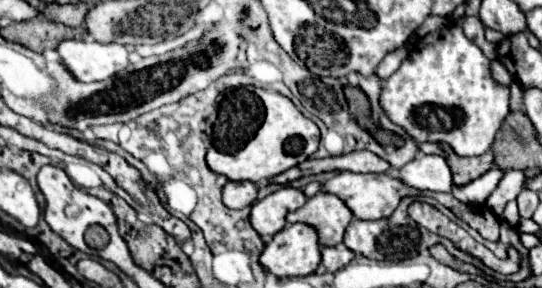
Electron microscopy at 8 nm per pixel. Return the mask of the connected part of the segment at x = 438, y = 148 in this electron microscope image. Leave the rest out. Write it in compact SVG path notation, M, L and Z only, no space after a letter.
M424 142L424 144L420 144L420 150L426 154L444 156L452 168L454 184L458 184L458 186L464 186L464 184L480 178L480 174L486 174L490 168L494 168L490 152L482 154L482 156L474 156L474 158L462 158L450 146L436 144L436 142Z

